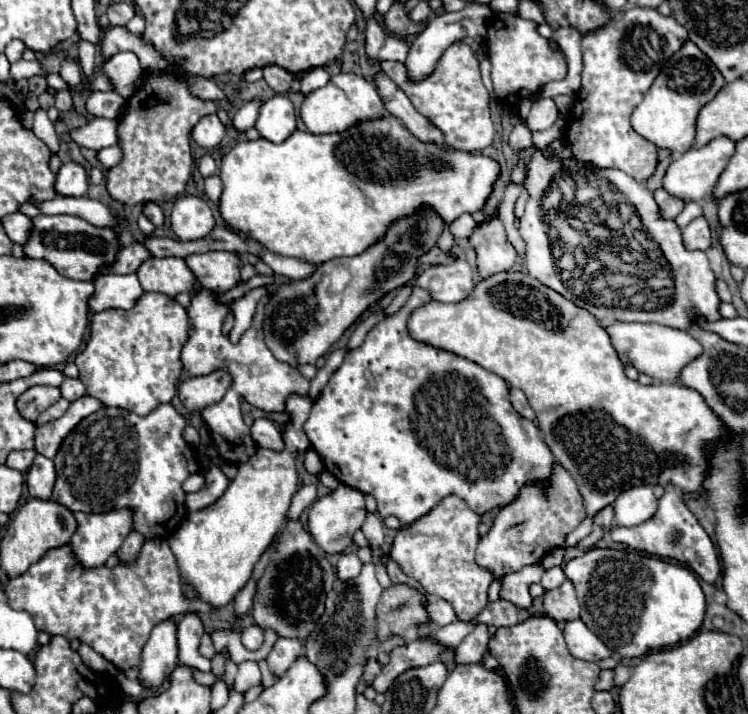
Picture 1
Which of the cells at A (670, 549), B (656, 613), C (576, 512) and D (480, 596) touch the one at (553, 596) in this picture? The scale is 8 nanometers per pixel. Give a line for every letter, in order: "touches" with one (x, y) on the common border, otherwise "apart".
A: apart
B: touches (576, 596)
C: apart
D: apart

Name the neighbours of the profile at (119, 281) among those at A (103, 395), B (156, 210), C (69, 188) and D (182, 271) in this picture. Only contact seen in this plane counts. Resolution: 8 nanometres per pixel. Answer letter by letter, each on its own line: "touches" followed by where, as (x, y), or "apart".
A: touches (134, 305)
B: apart
C: apart
D: touches (140, 283)

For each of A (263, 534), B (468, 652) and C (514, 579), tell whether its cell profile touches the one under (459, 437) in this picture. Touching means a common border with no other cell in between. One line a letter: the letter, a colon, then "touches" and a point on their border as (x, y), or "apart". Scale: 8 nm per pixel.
A: touches (303, 426)
B: apart
C: apart

